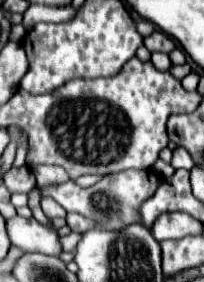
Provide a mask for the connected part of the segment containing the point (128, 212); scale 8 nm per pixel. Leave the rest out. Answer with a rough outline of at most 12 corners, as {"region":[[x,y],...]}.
{"region":[[124,170],[90,188],[72,180],[42,188],[66,212],[120,230],[140,206],[162,178]]}

